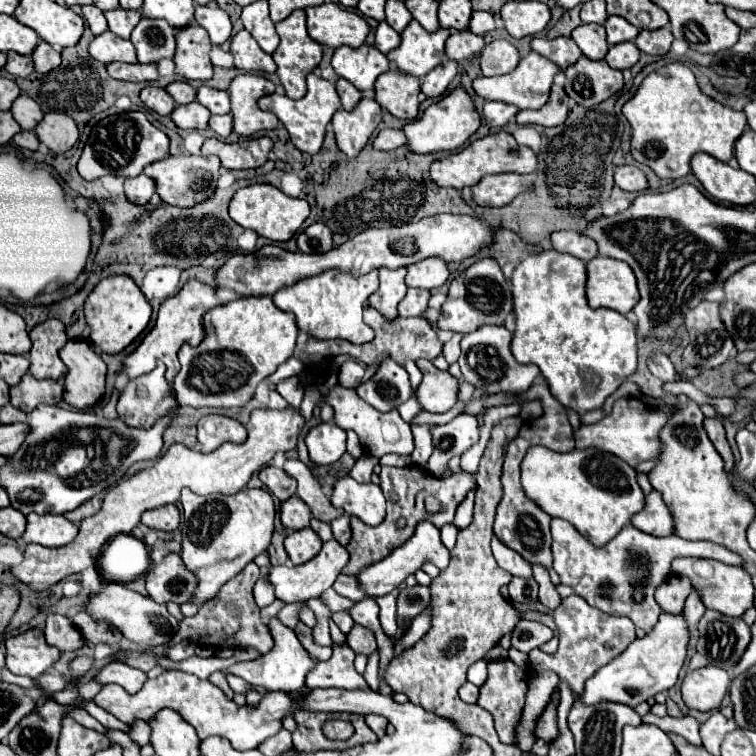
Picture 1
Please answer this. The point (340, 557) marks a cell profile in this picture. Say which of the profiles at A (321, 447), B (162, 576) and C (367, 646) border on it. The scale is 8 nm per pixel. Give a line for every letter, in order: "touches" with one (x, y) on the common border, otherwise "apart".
A: apart
B: apart
C: apart

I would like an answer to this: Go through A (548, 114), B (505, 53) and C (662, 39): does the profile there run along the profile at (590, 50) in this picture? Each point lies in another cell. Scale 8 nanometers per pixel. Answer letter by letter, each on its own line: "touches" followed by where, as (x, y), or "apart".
A: apart
B: apart
C: apart

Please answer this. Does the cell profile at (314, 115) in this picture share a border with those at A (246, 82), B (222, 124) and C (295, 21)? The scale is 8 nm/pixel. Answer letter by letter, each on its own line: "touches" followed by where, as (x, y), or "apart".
A: touches (268, 111)
B: apart
C: touches (305, 92)

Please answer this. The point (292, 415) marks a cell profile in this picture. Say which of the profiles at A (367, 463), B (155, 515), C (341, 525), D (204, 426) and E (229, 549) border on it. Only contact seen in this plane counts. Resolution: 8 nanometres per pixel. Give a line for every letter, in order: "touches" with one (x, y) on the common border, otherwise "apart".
A: apart
B: touches (154, 507)
C: apart
D: touches (226, 442)
E: touches (208, 494)

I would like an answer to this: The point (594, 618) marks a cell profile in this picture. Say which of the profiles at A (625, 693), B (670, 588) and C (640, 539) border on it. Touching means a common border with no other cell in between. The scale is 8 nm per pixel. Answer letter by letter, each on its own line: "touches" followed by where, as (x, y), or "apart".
A: touches (604, 665)
B: apart
C: touches (604, 611)

